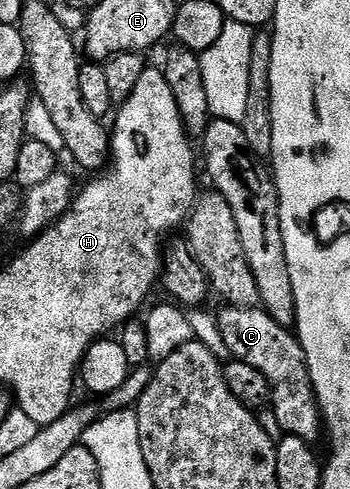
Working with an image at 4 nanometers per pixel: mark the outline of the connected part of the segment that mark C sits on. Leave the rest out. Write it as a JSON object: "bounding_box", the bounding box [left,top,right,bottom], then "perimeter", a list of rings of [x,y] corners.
{"bounding_box":[216,305,324,443],"perimeter":[[[231,305],[222,307],[220,311],[217,310],[216,316],[220,334],[228,345],[230,357],[235,361],[252,363],[252,367],[256,367],[256,371],[263,372],[264,379],[268,379],[270,384],[270,405],[273,413],[276,415],[276,419],[280,423],[283,434],[299,437],[311,443],[317,442],[318,432],[320,434],[323,432],[324,422],[322,413],[318,410],[318,400],[312,387],[306,356],[297,336],[287,326],[276,323],[276,319],[269,317],[265,309],[261,307],[249,309],[248,307]]]}

